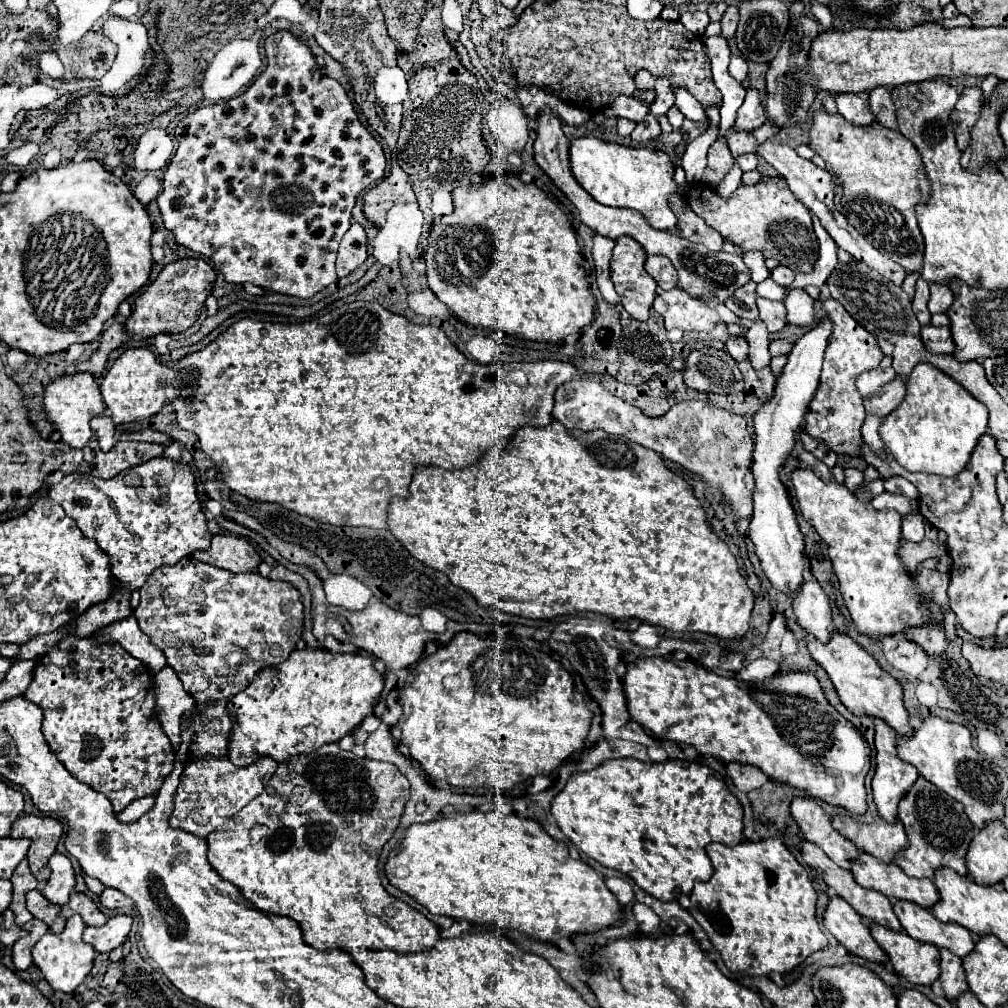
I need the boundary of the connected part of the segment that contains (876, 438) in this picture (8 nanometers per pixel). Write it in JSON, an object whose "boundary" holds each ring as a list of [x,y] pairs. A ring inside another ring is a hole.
{"boundary":[[[867,414],[865,418],[865,424],[863,424],[863,430],[861,430],[861,436],[863,436],[863,442],[867,446],[871,446],[873,454],[879,454],[879,458],[885,458],[887,456],[887,444],[883,442],[881,434],[879,434],[879,426],[883,424],[883,416],[875,416],[875,414]]]}

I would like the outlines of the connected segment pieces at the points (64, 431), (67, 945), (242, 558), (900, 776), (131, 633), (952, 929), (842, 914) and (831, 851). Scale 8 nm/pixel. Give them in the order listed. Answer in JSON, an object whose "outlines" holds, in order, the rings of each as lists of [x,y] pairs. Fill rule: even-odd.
{"outlines":[[[[89,372],[55,378],[45,388],[43,404],[45,404],[47,418],[61,432],[61,440],[65,444],[69,444],[71,448],[83,448],[91,438],[95,438],[95,430],[89,426],[89,422],[91,422],[91,418],[101,416],[107,410],[103,396],[101,396],[101,390],[99,390],[99,384],[95,382],[95,376]]],[[[75,914],[71,918],[67,918],[67,926],[61,934],[51,934],[47,932],[35,946],[33,946],[33,962],[35,966],[43,972],[45,980],[53,986],[53,990],[61,990],[61,992],[73,992],[89,974],[93,960],[97,956],[95,948],[87,942],[83,942],[83,930],[85,924],[83,920]]],[[[215,534],[207,550],[197,550],[195,560],[203,560],[211,566],[225,568],[231,572],[251,572],[257,570],[261,558],[247,538]]],[[[875,718],[875,748],[877,748],[877,756],[875,756],[875,762],[877,762],[877,768],[875,768],[875,776],[873,776],[873,798],[875,798],[875,804],[877,804],[877,810],[879,810],[879,816],[885,818],[887,822],[895,822],[897,818],[897,804],[899,800],[903,798],[903,794],[911,788],[911,784],[917,780],[919,772],[915,770],[915,766],[903,762],[897,752],[895,752],[895,746],[897,746],[897,732],[883,720]]],[[[135,616],[113,622],[111,626],[103,628],[103,632],[99,634],[99,640],[101,642],[119,642],[131,656],[135,656],[137,660],[147,664],[153,672],[159,672],[167,664],[163,658],[163,652],[151,640],[147,640],[145,634],[141,634]]],[[[895,900],[893,910],[903,930],[919,942],[947,948],[953,954],[959,954],[959,958],[967,956],[975,946],[969,930],[963,930],[963,926],[955,926],[955,922],[939,922],[929,910],[923,910],[923,906]]],[[[837,896],[829,898],[823,924],[851,954],[873,962],[885,962],[885,952],[869,934],[869,926],[863,924],[863,918],[845,900]]],[[[797,796],[791,800],[791,814],[801,828],[805,840],[815,842],[837,866],[849,868],[849,860],[857,858],[857,846],[843,838],[833,826],[825,810],[813,800]]]]}

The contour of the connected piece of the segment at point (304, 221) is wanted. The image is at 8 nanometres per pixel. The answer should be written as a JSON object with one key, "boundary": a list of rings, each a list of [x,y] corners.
{"boundary":[[[275,32],[265,40],[265,50],[267,50],[267,68],[249,86],[249,90],[245,90],[241,96],[235,96],[227,102],[203,106],[203,108],[195,110],[193,114],[187,114],[185,118],[179,120],[179,124],[175,128],[179,148],[165,170],[163,192],[157,196],[157,204],[161,208],[165,228],[175,234],[175,240],[181,246],[209,258],[213,262],[215,270],[219,270],[227,282],[235,282],[235,284],[251,282],[255,286],[261,286],[261,288],[267,288],[273,292],[299,296],[299,298],[311,298],[321,288],[325,288],[337,280],[337,274],[335,274],[337,244],[351,224],[351,210],[355,206],[355,200],[367,186],[375,184],[377,180],[381,180],[385,176],[387,160],[385,160],[385,152],[383,152],[381,144],[359,122],[353,102],[349,100],[343,86],[337,80],[319,72],[311,50],[303,42],[299,42],[291,32]]]}

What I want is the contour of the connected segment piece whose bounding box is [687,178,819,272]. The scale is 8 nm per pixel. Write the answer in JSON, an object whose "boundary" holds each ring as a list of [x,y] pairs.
{"boundary":[[[767,178],[755,186],[739,186],[731,200],[723,200],[715,190],[693,184],[687,190],[687,202],[711,228],[743,250],[759,250],[765,258],[777,258],[793,272],[811,272],[819,258],[819,242],[813,230],[811,210],[791,194],[783,178]]]}

